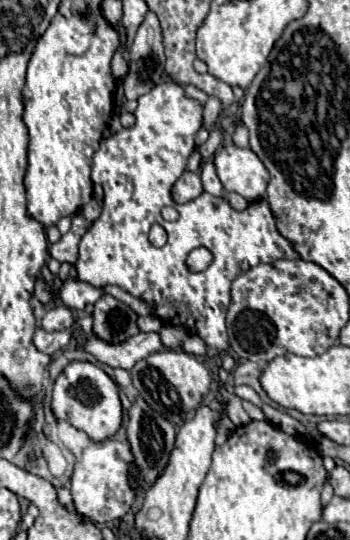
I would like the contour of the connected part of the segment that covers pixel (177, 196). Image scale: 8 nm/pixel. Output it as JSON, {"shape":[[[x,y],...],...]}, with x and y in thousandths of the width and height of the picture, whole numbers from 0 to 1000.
{"shape":[[[526,317],[520,328],[497,339],[491,346],[491,369],[503,376],[537,376],[549,369],[560,369],[571,357],[577,357],[577,335],[571,335],[571,324],[566,320],[543,320],[543,317]]]}

